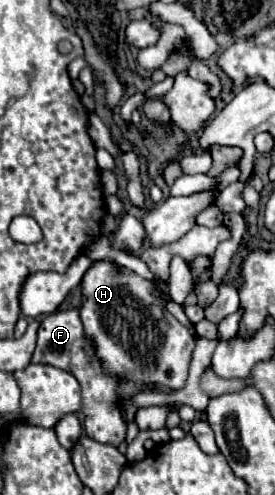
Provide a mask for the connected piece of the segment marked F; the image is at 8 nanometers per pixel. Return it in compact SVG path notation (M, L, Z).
M77 310L53 312L53 314L49 314L49 316L45 316L41 320L39 330L37 330L35 358L31 358L31 362L33 360L37 364L51 364L55 368L67 370L67 372L71 372L77 378L77 382L83 388L81 390L83 392L81 412L85 416L83 428L85 428L87 436L91 436L93 440L99 440L101 444L111 444L111 446L119 446L125 440L127 426L125 426L125 422L121 418L119 398L115 394L115 390L117 390L117 378L103 374L99 358L95 356L91 344L83 336L83 324L79 320Z

